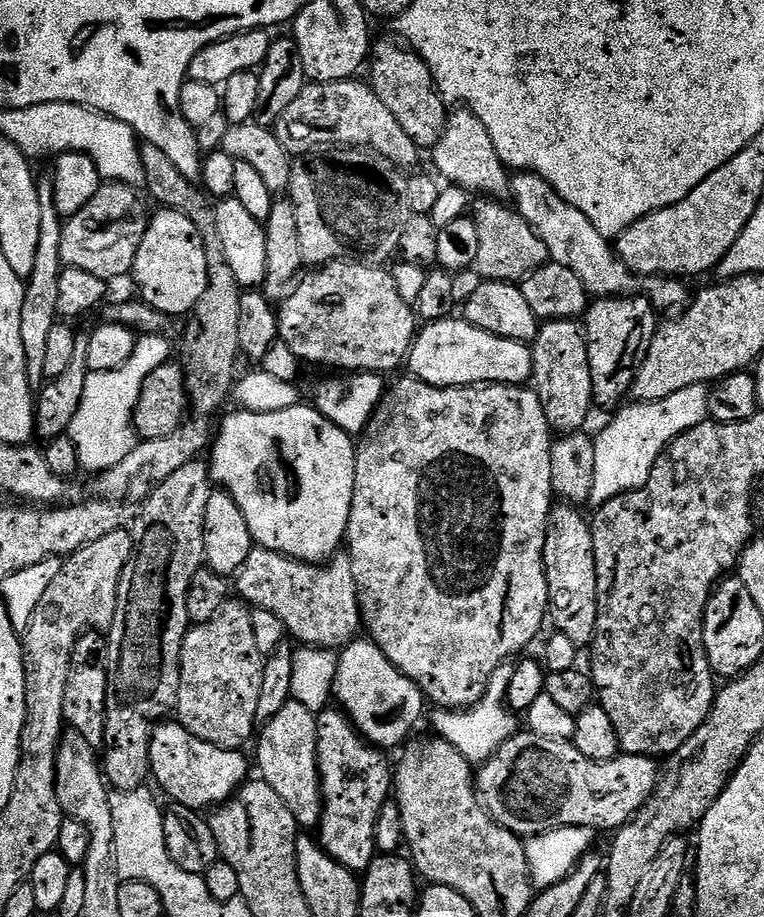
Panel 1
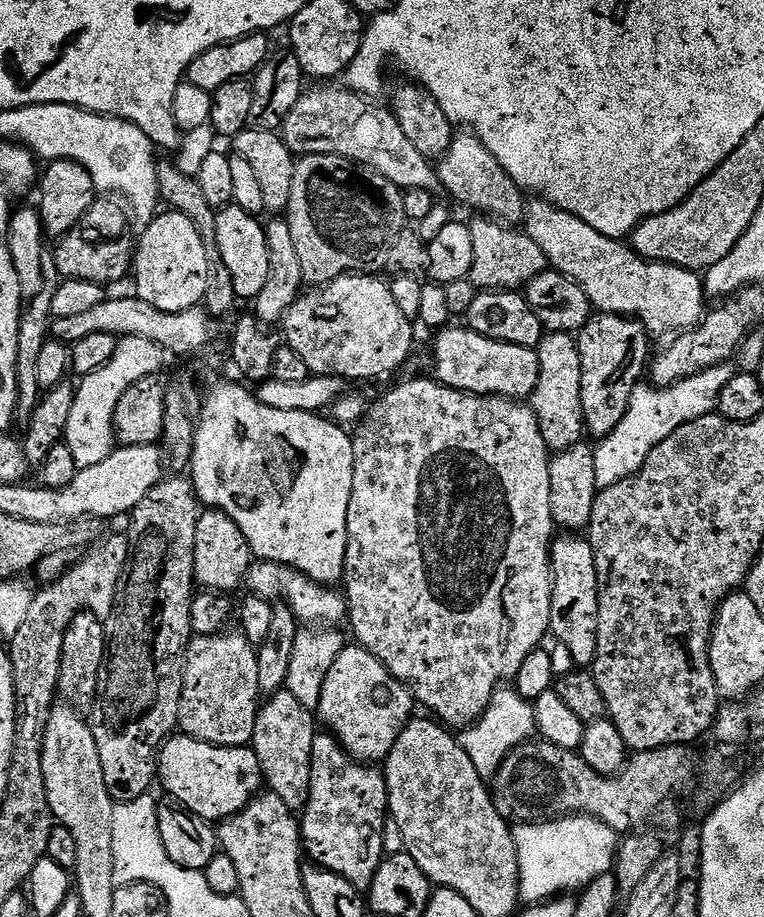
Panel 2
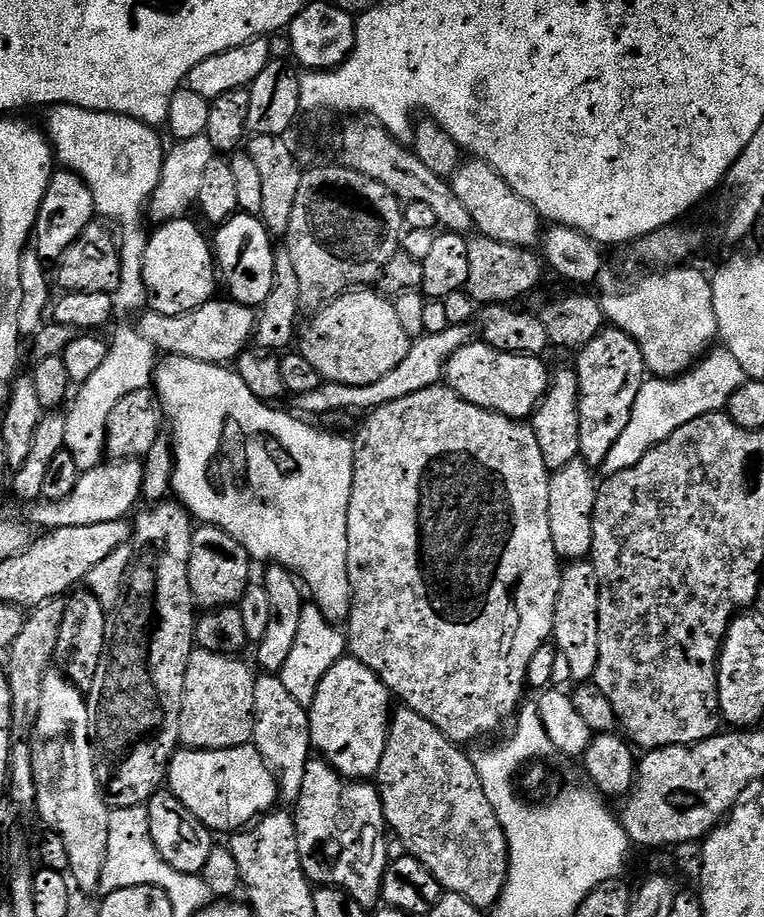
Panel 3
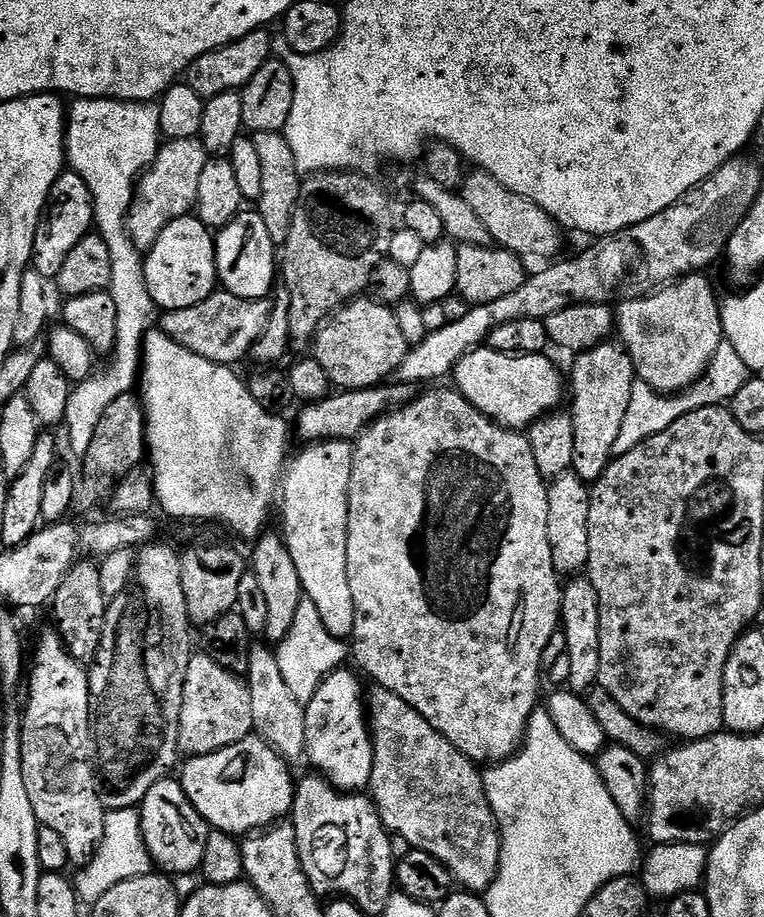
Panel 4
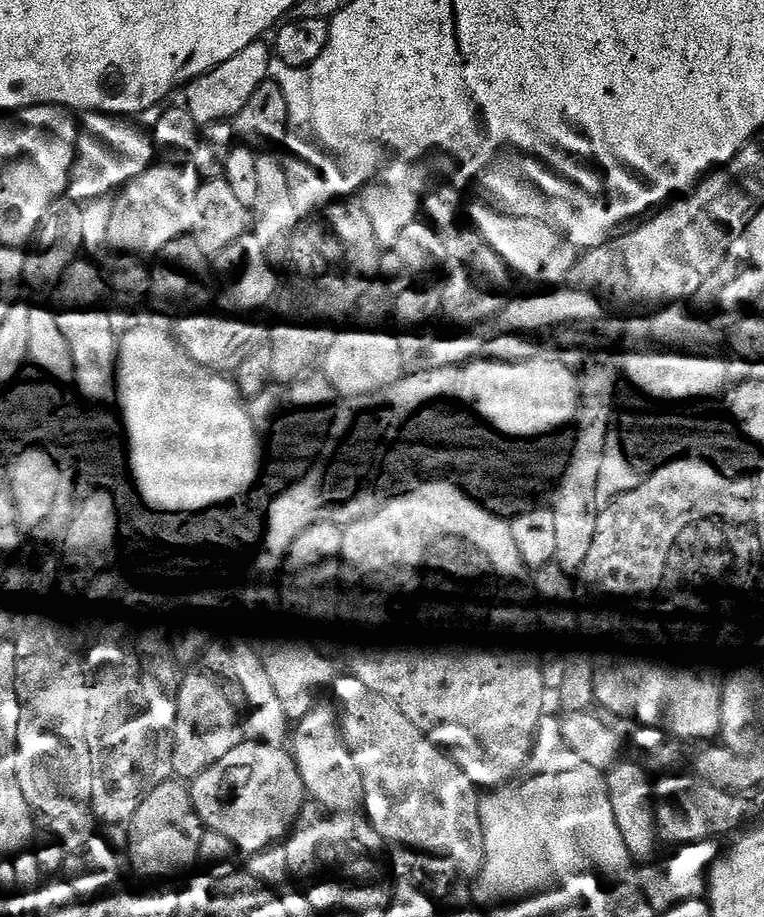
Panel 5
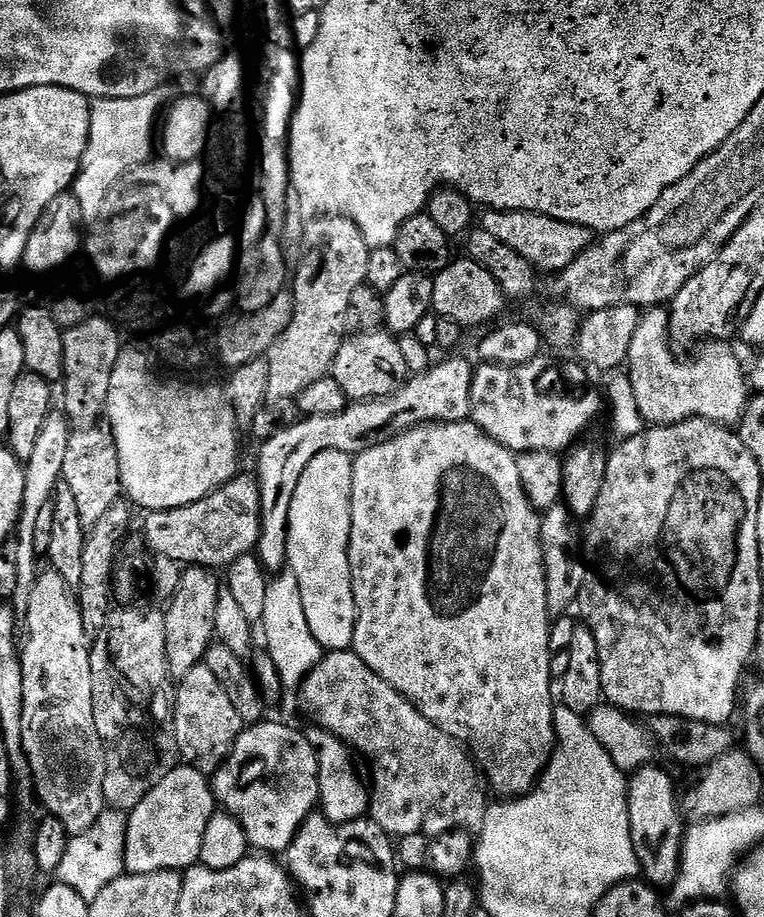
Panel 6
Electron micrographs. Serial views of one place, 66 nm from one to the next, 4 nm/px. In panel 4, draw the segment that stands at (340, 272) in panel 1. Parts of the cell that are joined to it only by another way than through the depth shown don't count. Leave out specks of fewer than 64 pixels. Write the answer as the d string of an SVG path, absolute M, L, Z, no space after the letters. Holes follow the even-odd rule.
M364 299L345 304L314 337L314 358L326 370L329 381L340 390L358 392L361 388L378 388L391 381L410 347L406 338L402 338L395 311L379 299Z

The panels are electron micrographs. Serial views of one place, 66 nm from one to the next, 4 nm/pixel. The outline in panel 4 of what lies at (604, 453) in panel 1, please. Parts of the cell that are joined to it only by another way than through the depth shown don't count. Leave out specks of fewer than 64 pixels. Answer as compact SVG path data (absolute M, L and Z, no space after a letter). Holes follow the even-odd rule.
M723 340L707 371L688 389L675 394L661 394L653 392L644 380L638 378L631 390L630 405L626 410L625 421L622 422L622 430L618 432L617 441L614 442L613 457L628 453L634 446L640 445L650 437L657 436L662 430L666 430L667 426L672 426L678 418L694 410L704 409L706 406L723 405L744 385L747 376L745 364L731 351L728 342Z

